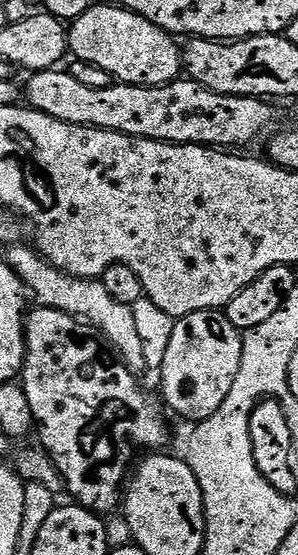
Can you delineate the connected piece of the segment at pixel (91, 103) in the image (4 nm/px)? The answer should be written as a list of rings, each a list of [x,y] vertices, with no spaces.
[[[62,68],[39,70],[31,73],[29,78],[30,83],[24,86],[24,98],[29,109],[39,110],[56,120],[64,120],[68,124],[95,126],[101,130],[120,132],[133,138],[151,138],[157,142],[211,148],[242,148],[238,146],[246,146],[249,142],[256,141],[274,122],[274,110],[270,107],[273,105],[269,101],[261,98],[237,98],[227,94],[217,94],[204,88],[200,83],[189,80],[175,80],[169,82],[167,86],[115,84],[108,88],[88,88],[88,84],[80,84],[80,80],[76,80]]]

